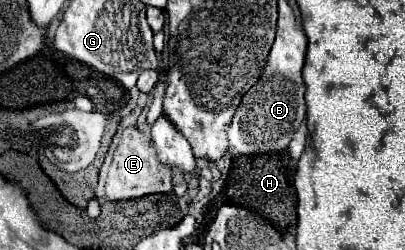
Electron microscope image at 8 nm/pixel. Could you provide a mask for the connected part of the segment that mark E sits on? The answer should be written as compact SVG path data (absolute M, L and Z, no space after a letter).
M127 127L113 153L113 161L111 161L107 183L105 183L105 197L111 201L121 201L121 199L137 199L151 193L165 193L173 189L171 179L173 179L173 171L171 167L163 167L159 163L151 139L145 137L141 129Z

